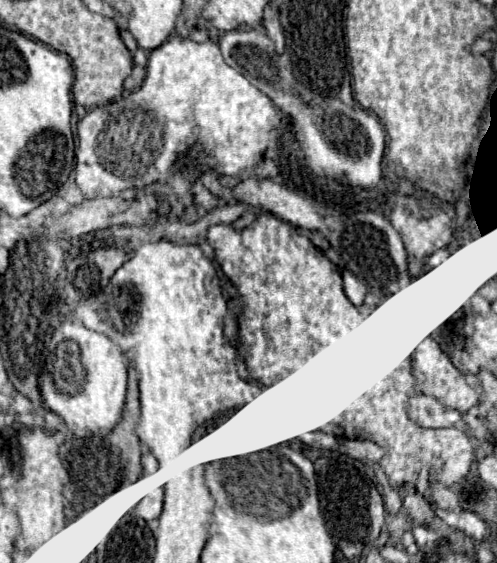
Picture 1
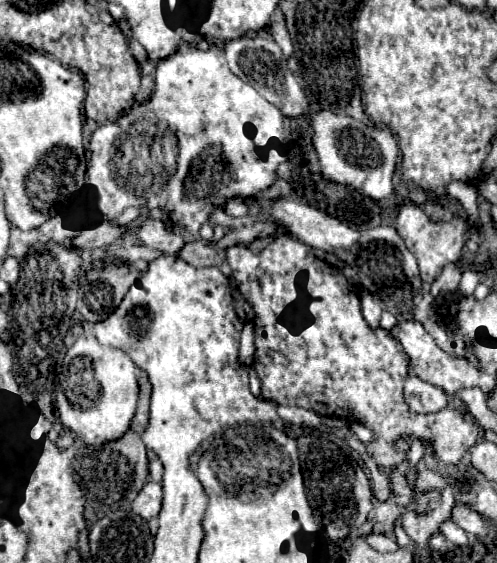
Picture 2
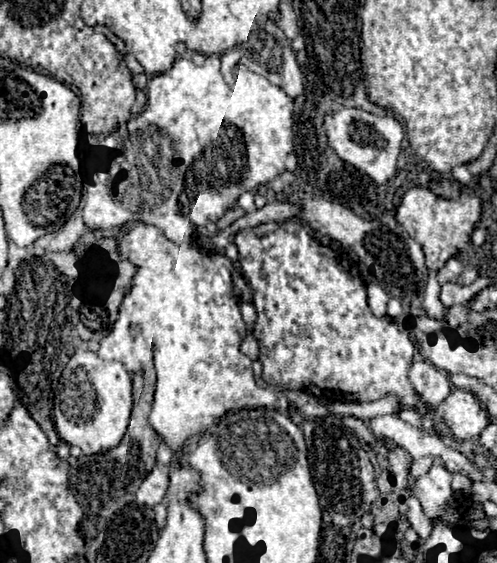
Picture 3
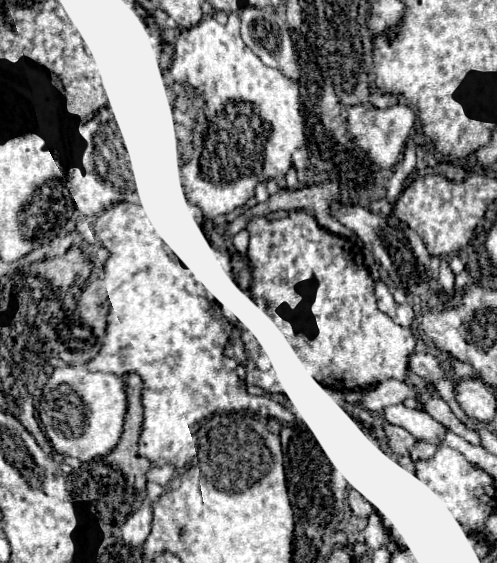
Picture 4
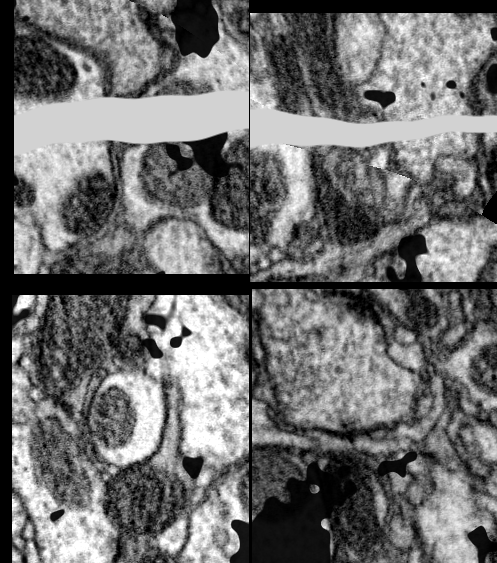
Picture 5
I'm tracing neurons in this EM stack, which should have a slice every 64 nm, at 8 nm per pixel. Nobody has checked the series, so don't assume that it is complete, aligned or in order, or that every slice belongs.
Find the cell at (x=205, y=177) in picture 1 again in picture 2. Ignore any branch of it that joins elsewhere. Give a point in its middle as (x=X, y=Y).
(x=236, y=208)

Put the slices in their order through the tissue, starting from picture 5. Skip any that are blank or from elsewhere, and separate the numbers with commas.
5, 4, 3, 2, 1

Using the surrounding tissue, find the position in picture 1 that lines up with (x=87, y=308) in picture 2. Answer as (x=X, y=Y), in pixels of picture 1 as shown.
(x=74, y=293)

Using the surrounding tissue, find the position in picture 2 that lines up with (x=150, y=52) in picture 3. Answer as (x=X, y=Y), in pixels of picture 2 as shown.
(x=154, y=38)

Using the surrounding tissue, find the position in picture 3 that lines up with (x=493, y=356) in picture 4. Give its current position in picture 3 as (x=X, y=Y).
(x=488, y=364)

